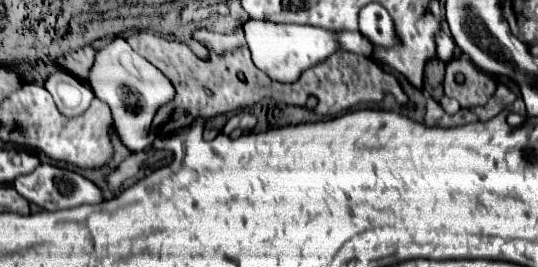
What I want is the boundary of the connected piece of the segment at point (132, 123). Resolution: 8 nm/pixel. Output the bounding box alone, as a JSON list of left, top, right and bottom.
[89,38,175,152]

